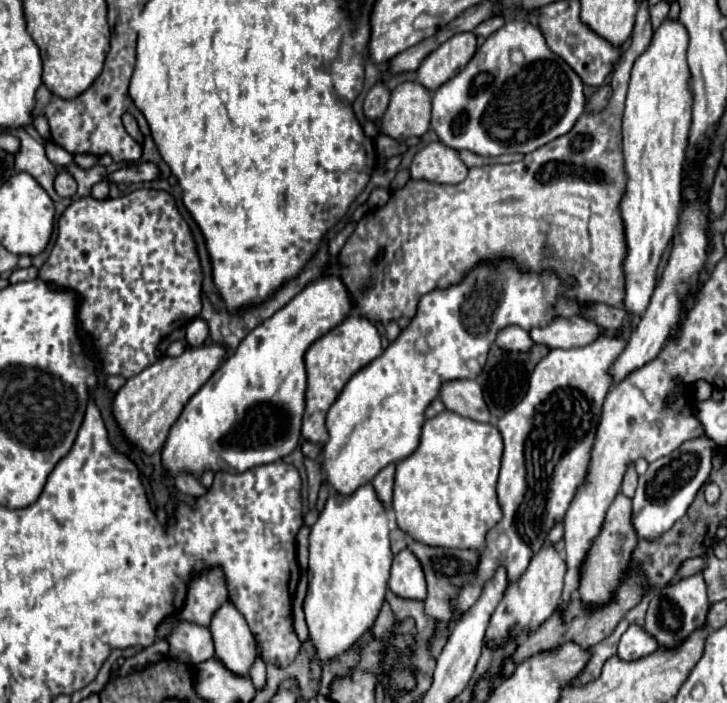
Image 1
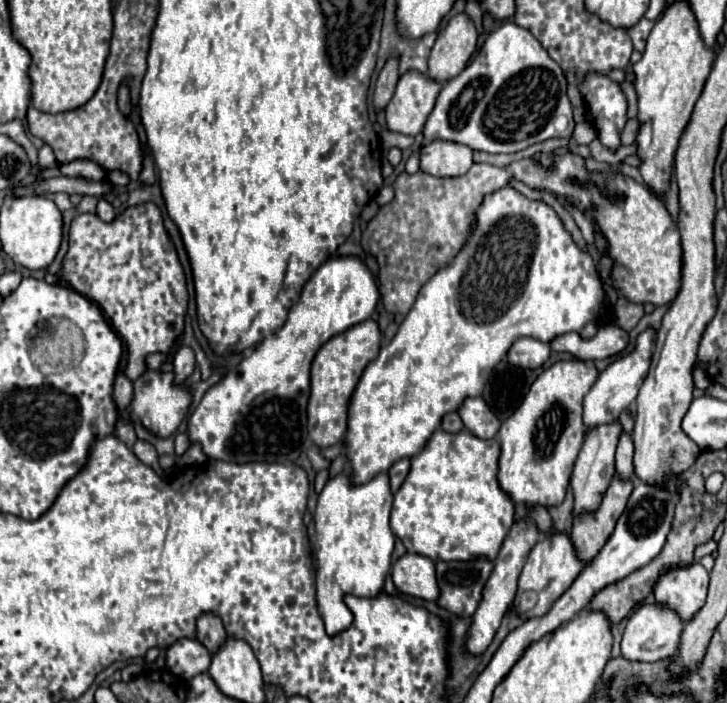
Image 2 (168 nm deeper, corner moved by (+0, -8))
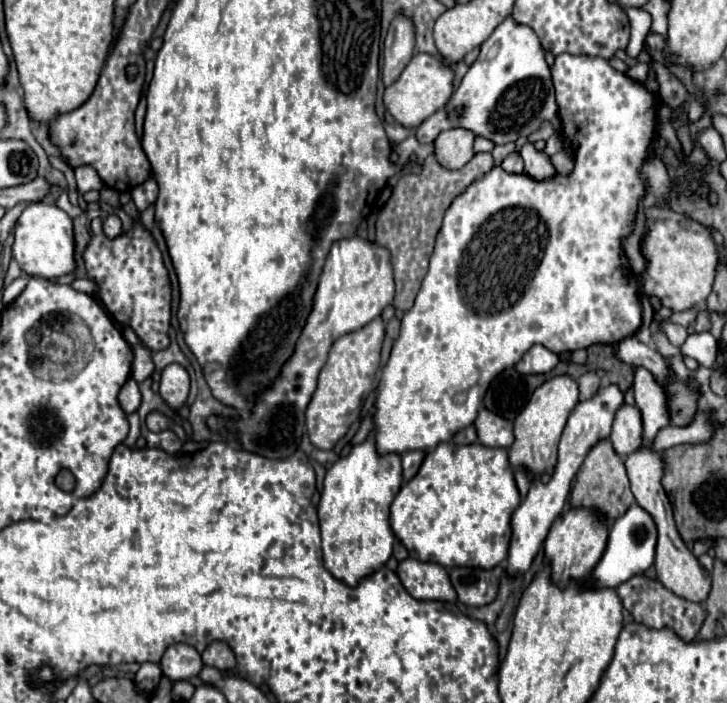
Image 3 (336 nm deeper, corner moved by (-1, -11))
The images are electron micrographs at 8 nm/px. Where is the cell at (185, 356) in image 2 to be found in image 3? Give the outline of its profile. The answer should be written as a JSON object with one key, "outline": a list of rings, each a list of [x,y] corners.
{"outline":[[[171,363],[161,373],[161,397],[171,405],[179,407],[187,401],[189,395],[189,373],[179,363]]]}

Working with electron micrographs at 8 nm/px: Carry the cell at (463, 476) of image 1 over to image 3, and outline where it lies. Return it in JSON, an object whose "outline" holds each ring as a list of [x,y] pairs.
{"outline":[[[451,441],[439,443],[433,451],[427,451],[417,475],[407,481],[399,495],[395,497],[393,505],[391,505],[391,529],[395,533],[395,537],[407,547],[409,557],[419,559],[419,561],[431,561],[431,563],[439,563],[443,567],[483,567],[483,569],[493,569],[495,565],[503,563],[507,559],[507,549],[509,549],[509,539],[511,539],[511,515],[519,505],[519,491],[513,479],[513,469],[509,465],[507,459],[507,449],[495,449],[495,447],[485,447],[481,443],[471,443],[471,445],[455,445]]]}

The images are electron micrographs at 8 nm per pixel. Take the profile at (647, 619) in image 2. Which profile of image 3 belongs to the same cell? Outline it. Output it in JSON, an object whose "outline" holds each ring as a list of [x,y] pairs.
{"outline":[[[637,575],[637,577],[631,577],[629,581],[621,583],[619,597],[623,603],[631,603],[631,605],[627,605],[627,609],[633,615],[635,623],[643,623],[645,627],[651,627],[651,629],[665,629],[665,627],[675,629],[683,641],[693,641],[705,619],[705,611],[701,605],[673,595],[657,579],[647,579],[645,575]]]}

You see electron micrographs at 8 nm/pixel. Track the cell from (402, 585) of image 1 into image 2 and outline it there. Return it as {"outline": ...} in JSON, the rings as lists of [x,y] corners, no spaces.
{"outline":[[[404,554],[392,566],[392,580],[400,594],[422,600],[438,600],[440,588],[436,582],[434,560],[420,554]]]}

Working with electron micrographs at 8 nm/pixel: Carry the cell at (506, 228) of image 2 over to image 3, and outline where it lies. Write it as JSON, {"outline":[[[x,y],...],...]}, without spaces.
{"outline":[[[563,53],[555,57],[555,65],[551,67],[553,83],[555,83],[555,95],[557,95],[557,105],[559,113],[563,119],[563,139],[565,143],[573,149],[575,153],[575,169],[569,177],[557,175],[553,181],[533,181],[527,175],[513,175],[505,173],[501,167],[493,167],[483,179],[473,181],[467,191],[451,203],[451,207],[445,213],[443,227],[437,235],[435,251],[429,263],[429,273],[423,279],[423,285],[415,297],[415,305],[405,313],[401,319],[401,333],[393,343],[389,361],[381,369],[381,379],[377,383],[377,399],[375,399],[375,413],[373,413],[373,423],[375,423],[375,445],[379,455],[387,453],[405,453],[405,451],[427,451],[437,447],[443,441],[449,441],[459,429],[471,425],[477,417],[477,409],[485,397],[485,391],[489,383],[507,367],[513,367],[523,353],[533,347],[535,343],[541,343],[553,353],[563,353],[563,351],[575,351],[589,347],[593,343],[617,343],[619,339],[633,335],[639,325],[641,325],[641,307],[639,307],[639,285],[635,277],[629,277],[621,271],[621,267],[631,267],[629,259],[623,255],[621,249],[621,237],[629,233],[633,213],[637,209],[637,203],[643,197],[643,183],[637,175],[639,165],[645,161],[649,153],[649,145],[655,133],[655,97],[645,89],[645,85],[629,79],[625,73],[615,71],[605,59],[601,57],[587,57],[587,55],[569,55]]]}

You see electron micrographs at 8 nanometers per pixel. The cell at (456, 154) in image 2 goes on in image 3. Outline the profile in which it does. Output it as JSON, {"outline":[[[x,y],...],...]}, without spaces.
{"outline":[[[465,129],[441,131],[435,139],[435,157],[447,169],[463,169],[473,157],[475,135]]]}

